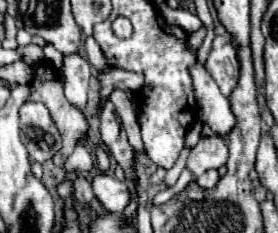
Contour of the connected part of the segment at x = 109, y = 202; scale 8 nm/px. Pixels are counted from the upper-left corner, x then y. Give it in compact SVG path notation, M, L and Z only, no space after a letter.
M98 174L92 180L92 188L94 188L96 198L102 202L102 206L114 214L124 212L124 208L132 200L130 186L126 182L116 180L114 176L108 176L108 174Z

